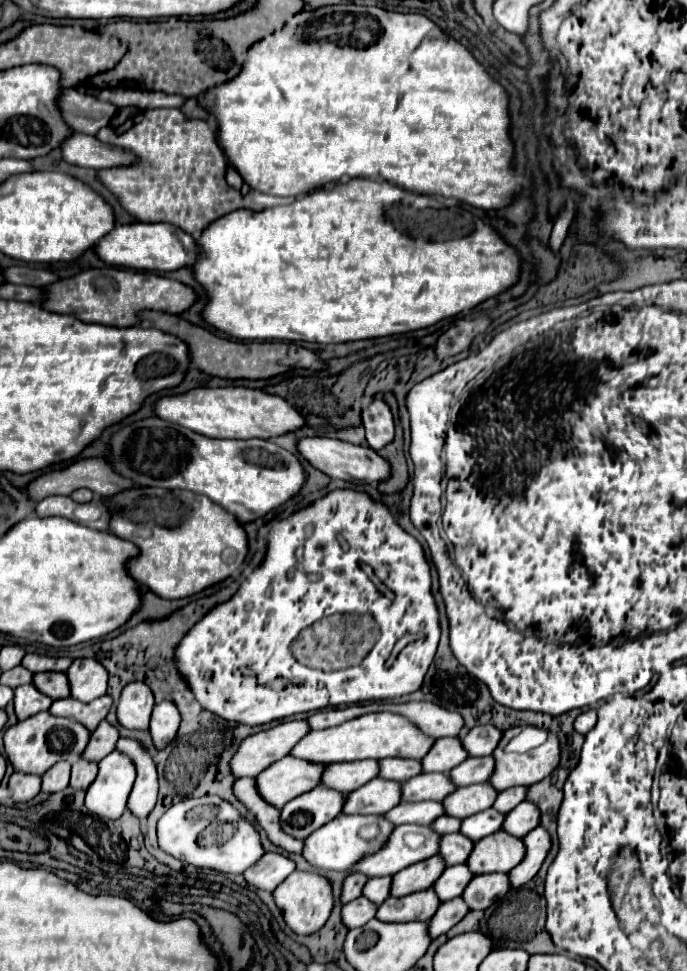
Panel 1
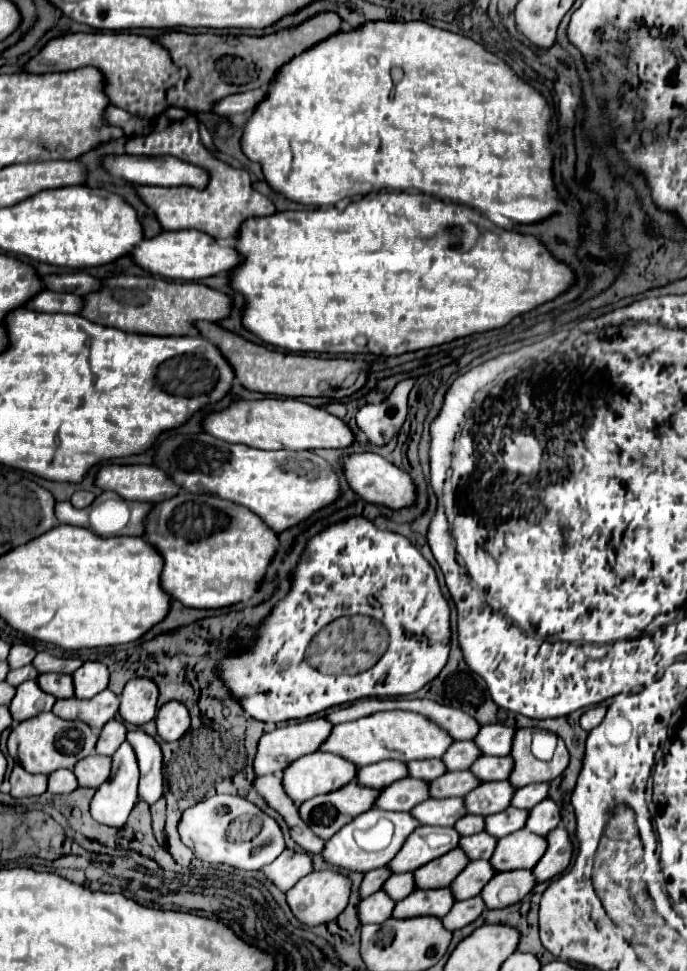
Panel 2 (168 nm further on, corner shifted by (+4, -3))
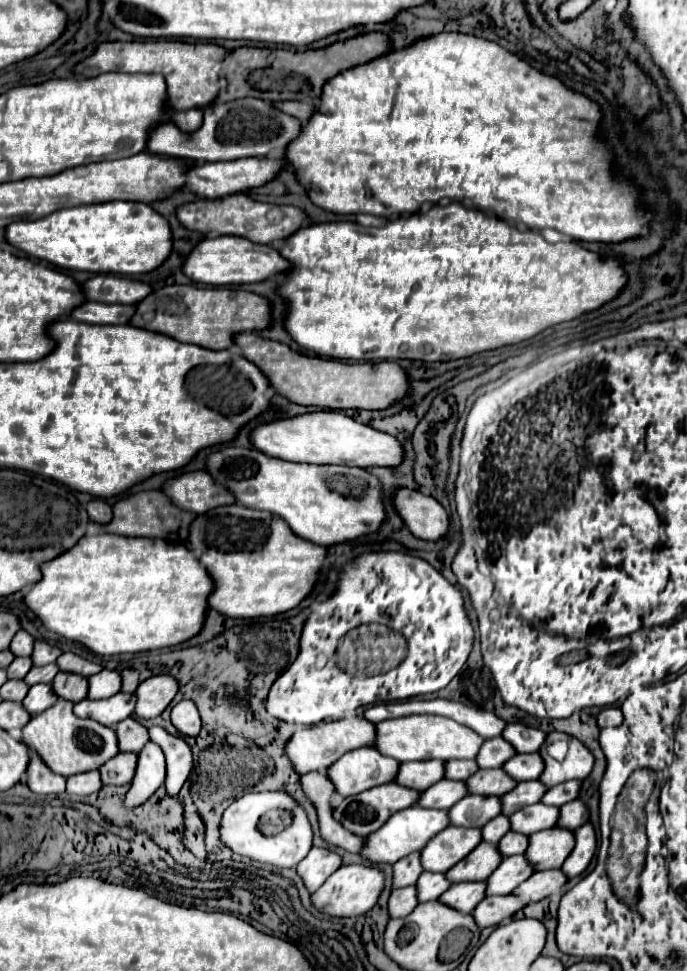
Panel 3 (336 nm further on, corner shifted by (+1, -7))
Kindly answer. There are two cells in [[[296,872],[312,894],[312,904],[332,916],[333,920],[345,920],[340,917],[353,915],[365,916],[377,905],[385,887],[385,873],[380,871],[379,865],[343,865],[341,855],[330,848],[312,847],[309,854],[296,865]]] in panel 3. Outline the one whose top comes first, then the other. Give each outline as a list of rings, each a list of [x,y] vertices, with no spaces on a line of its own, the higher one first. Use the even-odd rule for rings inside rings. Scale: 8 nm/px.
[[[314,846],[309,850],[309,854],[296,865],[296,872],[302,878],[307,890],[313,894],[342,865],[341,855],[330,848]]]
[[[348,864],[342,865],[333,875],[323,882],[322,887],[312,894],[312,904],[324,913],[332,916],[333,920],[345,920],[340,917],[365,916],[380,900],[385,887],[385,873],[380,871],[379,865]]]

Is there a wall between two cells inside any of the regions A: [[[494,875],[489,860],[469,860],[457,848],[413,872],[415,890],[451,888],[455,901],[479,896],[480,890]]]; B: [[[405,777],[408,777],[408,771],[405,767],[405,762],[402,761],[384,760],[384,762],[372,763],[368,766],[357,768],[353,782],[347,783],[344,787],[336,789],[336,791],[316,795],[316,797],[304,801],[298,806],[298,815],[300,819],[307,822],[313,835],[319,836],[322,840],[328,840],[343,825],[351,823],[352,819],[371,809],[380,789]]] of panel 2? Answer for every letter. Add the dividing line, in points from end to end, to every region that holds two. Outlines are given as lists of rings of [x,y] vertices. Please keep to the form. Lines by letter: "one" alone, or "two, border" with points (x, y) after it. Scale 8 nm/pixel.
A: two, border (469, 860), (447, 885), (448, 887)
B: two, border (355, 779), (360, 784), (378, 790)

